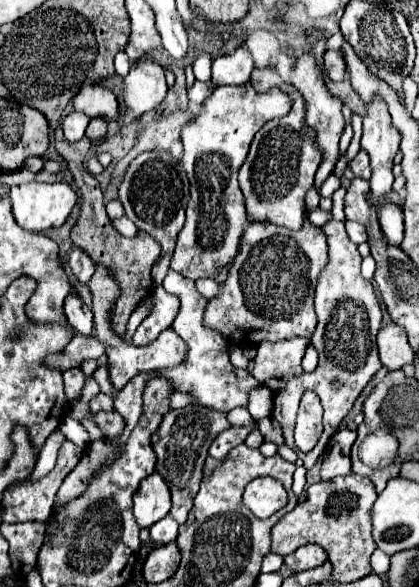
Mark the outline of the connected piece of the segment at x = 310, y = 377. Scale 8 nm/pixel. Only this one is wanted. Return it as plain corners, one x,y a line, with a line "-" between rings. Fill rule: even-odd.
330,219
322,229
328,237
328,263
326,263
326,269
322,269
322,273
318,277
318,285
316,285
318,327
316,327
314,335
310,337
310,343
320,353
320,363
318,363
316,371
302,373
300,379
290,379
286,389
282,393
276,393
274,411
272,411
272,417
282,425
286,445
298,453
298,457
302,459
306,469
312,469
316,465
316,461
324,453
330,437
338,431
338,425
350,413
350,409
354,407
354,401
358,399
362,389
368,385
368,381
374,377
374,373
382,367
382,363
378,359
378,347
376,347
376,335
380,331
382,311
380,311
380,303
374,295
372,283
360,275
362,257
360,257
356,245
348,239
342,221
-
334,379
344,381
342,389
332,387
-
306,391
314,391
322,399
324,433
322,433
318,445
310,453
300,453
294,445
292,429
294,429
294,419
296,419
300,397
-
278,405
280,405
280,415
278,415

